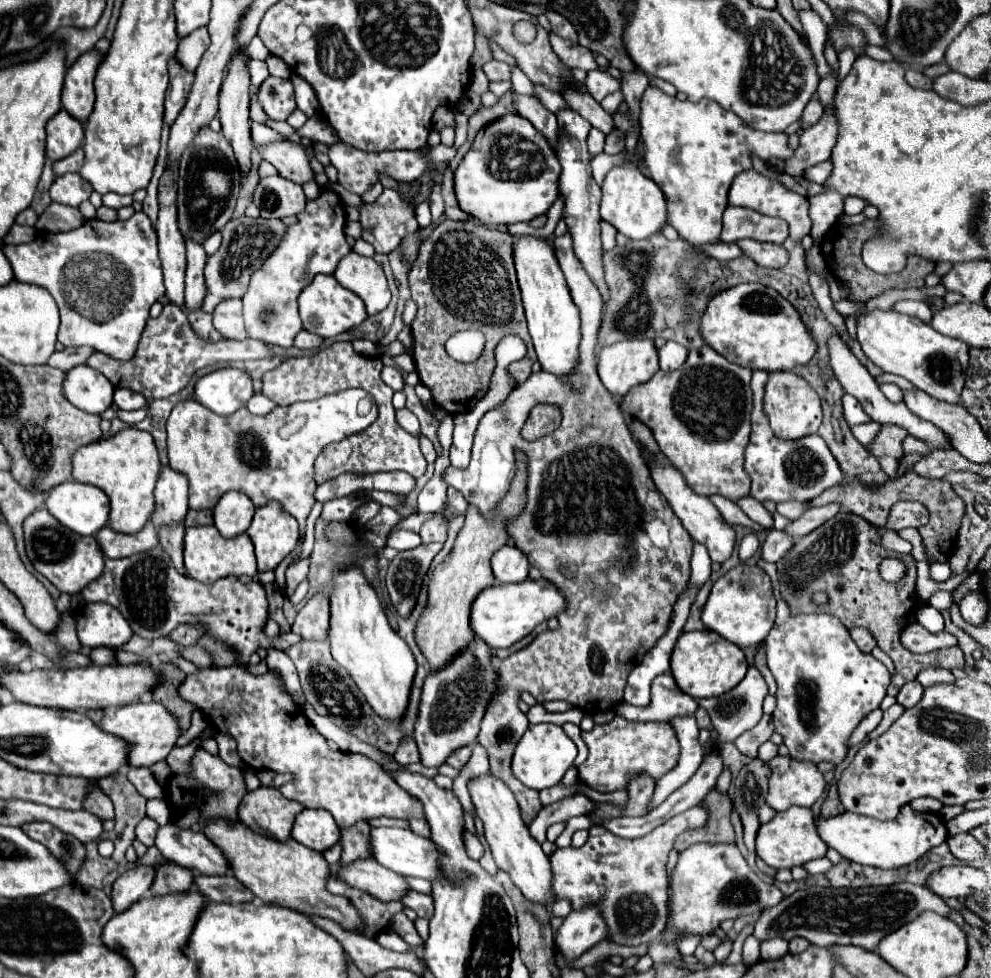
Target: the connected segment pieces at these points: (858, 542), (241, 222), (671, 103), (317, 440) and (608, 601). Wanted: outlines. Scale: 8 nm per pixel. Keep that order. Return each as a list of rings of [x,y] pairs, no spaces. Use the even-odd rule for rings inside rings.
[[[844,510],[838,512],[826,524],[800,538],[776,566],[780,596],[786,600],[792,616],[828,612],[836,616],[846,628],[870,630],[878,648],[882,648],[894,662],[894,676],[888,686],[890,696],[896,696],[898,690],[906,682],[914,680],[916,674],[924,668],[964,668],[964,656],[958,646],[954,646],[954,656],[918,656],[902,648],[902,616],[916,608],[916,560],[912,555],[891,552],[880,546],[878,528],[866,522],[862,516]],[[888,556],[904,560],[904,584],[888,584],[882,580],[880,562]],[[820,590],[828,596],[826,606],[816,606],[812,602],[812,594]]]
[[[234,218],[222,228],[222,246],[206,260],[204,278],[206,278],[206,298],[202,302],[204,312],[212,312],[226,298],[242,298],[248,288],[248,280],[254,270],[262,266],[266,256],[274,252],[280,244],[286,226],[280,220],[262,220],[262,218]]]
[[[648,86],[642,94],[640,128],[644,152],[642,158],[634,152],[630,164],[660,186],[668,206],[666,222],[676,228],[678,236],[690,246],[718,240],[728,188],[734,176],[752,168],[752,156],[764,162],[774,156],[782,160],[792,156],[786,134],[754,130],[742,118],[712,100],[694,104],[690,100],[672,98],[656,86]]]
[[[346,390],[346,392],[338,392],[334,396],[324,396],[324,398],[318,398],[312,402],[296,402],[286,408],[276,408],[266,416],[254,416],[248,412],[248,408],[242,408],[232,416],[218,416],[212,410],[208,410],[206,406],[198,404],[196,400],[178,402],[172,408],[172,414],[168,418],[168,458],[170,458],[170,466],[174,470],[182,470],[188,476],[188,482],[190,482],[188,506],[192,510],[204,510],[204,508],[212,510],[216,506],[218,498],[230,490],[244,492],[256,506],[264,506],[270,500],[280,502],[282,510],[288,512],[290,516],[294,516],[300,524],[300,544],[292,558],[292,564],[298,562],[302,556],[302,544],[304,544],[304,536],[306,536],[306,518],[316,502],[316,498],[314,498],[314,490],[316,490],[314,460],[316,460],[318,452],[322,452],[324,446],[344,440],[346,436],[368,428],[376,420],[374,406],[368,414],[358,412],[358,402],[362,398],[366,398],[366,392]]]
[[[564,234],[564,236],[560,236],[560,238],[554,238],[554,250],[556,250],[560,268],[562,268],[562,272],[564,272],[564,276],[566,276],[566,282],[568,282],[570,294],[572,294],[572,300],[574,300],[576,308],[580,310],[580,320],[582,320],[582,340],[580,340],[580,346],[578,346],[578,352],[580,352],[578,366],[572,370],[572,374],[570,374],[568,378],[556,376],[556,374],[550,374],[550,372],[544,372],[544,370],[542,370],[542,372],[538,372],[538,374],[532,374],[522,386],[518,386],[516,390],[512,390],[512,392],[508,394],[508,398],[506,398],[502,404],[498,404],[496,408],[488,410],[488,412],[482,416],[482,420],[480,420],[480,424],[478,424],[478,430],[476,430],[476,436],[474,436],[474,446],[472,446],[472,460],[470,460],[470,466],[468,466],[466,470],[448,470],[448,474],[446,474],[448,484],[454,486],[456,490],[460,490],[462,496],[466,498],[466,502],[468,502],[468,504],[474,504],[474,506],[478,508],[478,512],[480,512],[486,520],[492,520],[492,518],[494,518],[494,510],[498,508],[500,500],[508,494],[510,482],[512,482],[512,478],[514,478],[514,474],[516,474],[516,450],[526,454],[526,458],[528,458],[528,462],[526,462],[526,474],[528,474],[528,480],[526,480],[526,496],[528,496],[528,500],[526,500],[524,510],[522,510],[514,520],[510,520],[510,522],[506,524],[506,530],[508,530],[508,536],[514,540],[514,546],[520,548],[520,550],[528,556],[530,566],[538,568],[540,574],[542,574],[542,578],[548,580],[548,582],[552,582],[552,584],[562,592],[562,596],[566,598],[566,610],[562,610],[562,612],[558,614],[558,622],[560,622],[558,630],[546,630],[546,632],[542,632],[542,634],[536,636],[534,642],[530,642],[526,648],[522,648],[520,652],[510,654],[506,660],[500,662],[500,666],[498,666],[498,690],[494,692],[490,704],[486,706],[486,716],[482,718],[482,736],[480,736],[480,742],[482,742],[482,746],[484,746],[486,752],[488,752],[488,758],[490,758],[490,770],[492,770],[496,776],[500,776],[500,780],[504,780],[504,782],[510,786],[510,790],[514,792],[514,796],[516,796],[516,800],[518,800],[518,804],[520,804],[520,810],[522,810],[522,820],[524,820],[526,826],[530,826],[530,822],[532,822],[532,820],[536,818],[536,814],[542,810],[542,802],[540,802],[540,798],[538,798],[538,790],[526,788],[520,780],[516,780],[516,776],[512,774],[512,768],[510,768],[512,754],[514,754],[518,741],[526,731],[526,726],[528,726],[528,718],[518,710],[518,698],[520,698],[518,694],[520,694],[522,690],[526,690],[526,692],[530,692],[530,694],[536,698],[538,704],[548,702],[548,700],[564,700],[564,702],[570,702],[572,706],[576,706],[578,710],[586,710],[586,712],[590,712],[590,714],[604,712],[606,708],[610,710],[612,706],[620,704],[620,702],[622,702],[622,694],[624,694],[624,686],[626,686],[628,674],[632,672],[632,668],[636,668],[636,666],[640,664],[640,660],[644,658],[644,654],[646,654],[646,652],[648,652],[648,650],[650,650],[650,648],[666,634],[668,624],[670,624],[670,618],[672,618],[672,612],[674,612],[674,604],[676,604],[678,596],[688,588],[688,580],[690,580],[690,556],[692,556],[692,546],[694,546],[694,538],[688,534],[688,530],[682,526],[682,522],[674,516],[674,512],[672,512],[670,508],[666,508],[664,512],[660,512],[660,518],[664,518],[664,522],[666,522],[666,524],[670,526],[670,530],[672,530],[672,544],[670,544],[670,548],[668,548],[668,550],[660,550],[660,548],[656,548],[650,540],[646,540],[644,522],[646,522],[646,518],[656,518],[656,516],[658,516],[658,512],[646,504],[646,496],[648,496],[650,490],[656,490],[656,486],[654,486],[654,482],[650,480],[650,474],[648,474],[648,468],[646,468],[646,464],[644,464],[640,446],[638,446],[636,440],[630,436],[626,416],[624,416],[622,410],[620,410],[620,402],[618,402],[618,400],[616,400],[616,398],[600,384],[600,378],[598,378],[598,372],[596,372],[596,336],[598,336],[598,328],[600,328],[600,320],[602,320],[602,304],[604,304],[604,302],[602,302],[600,290],[598,290],[596,284],[590,280],[590,276],[586,274],[586,270],[582,268],[580,260],[578,260],[576,254],[574,254],[570,234]],[[538,402],[542,402],[542,404],[558,404],[558,406],[562,408],[562,424],[560,424],[552,434],[544,436],[542,440],[528,442],[528,440],[522,440],[520,428],[522,428],[522,424],[526,422],[526,416],[530,414],[530,408],[534,408]]]

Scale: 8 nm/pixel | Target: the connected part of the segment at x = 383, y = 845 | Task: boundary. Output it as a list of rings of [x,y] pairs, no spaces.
[[[372,828],[370,830],[370,852],[382,866],[394,870],[396,874],[426,878],[430,882],[440,878],[440,868],[438,868],[438,860],[436,860],[438,848],[434,848],[432,840],[414,836],[410,830],[404,830],[404,828]]]

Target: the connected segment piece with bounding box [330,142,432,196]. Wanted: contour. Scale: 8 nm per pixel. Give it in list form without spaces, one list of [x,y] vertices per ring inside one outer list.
[[[338,142],[330,146],[330,162],[338,170],[338,178],[342,180],[342,186],[358,196],[362,196],[366,190],[370,190],[382,174],[392,176],[396,182],[408,184],[416,178],[420,178],[432,164],[426,160],[428,148],[424,146],[422,150],[392,150],[392,152],[362,152],[358,148],[350,148],[344,142]]]

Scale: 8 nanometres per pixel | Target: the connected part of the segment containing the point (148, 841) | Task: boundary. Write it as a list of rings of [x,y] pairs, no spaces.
[[[144,818],[138,826],[136,826],[136,840],[140,840],[144,846],[152,846],[154,844],[154,836],[156,836],[158,824],[150,818]]]

